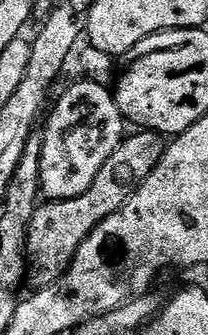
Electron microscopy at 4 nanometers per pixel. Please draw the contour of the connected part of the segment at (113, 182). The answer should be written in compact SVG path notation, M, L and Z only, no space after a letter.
M138 129L133 133L122 138L119 148L115 148L115 152L111 152L111 156L107 156L107 164L103 164L103 168L99 168L99 176L95 176L95 180L91 180L91 188L87 188L87 192L58 202L45 200L38 205L25 237L27 278L28 281L34 282L34 287L50 286L59 281L69 270L69 265L73 263L75 252L79 252L79 244L83 244L83 240L87 240L87 236L91 236L91 232L96 226L103 224L103 220L107 220L107 216L119 212L119 208L123 208L125 201L136 192L139 184L143 184L143 180L147 180L147 176L151 176L151 172L159 164L159 160L165 154L166 139L162 135L156 134L154 130Z

